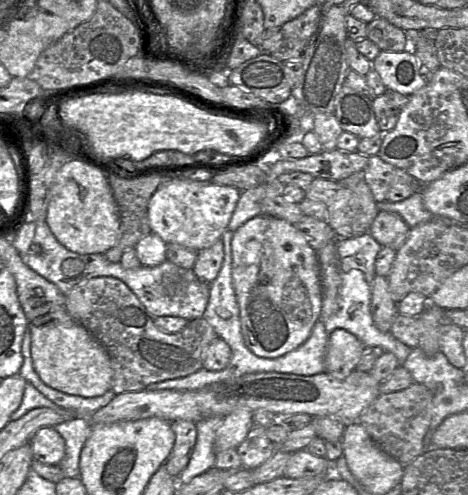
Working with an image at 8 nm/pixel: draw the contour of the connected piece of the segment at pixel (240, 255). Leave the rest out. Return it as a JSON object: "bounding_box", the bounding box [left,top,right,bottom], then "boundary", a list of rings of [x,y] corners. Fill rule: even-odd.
{"bounding_box":[231,214,322,358],"boundary":[[[261,214],[249,219],[234,231],[231,253],[232,283],[247,348],[259,357],[277,358],[303,344],[314,324],[321,320],[322,286],[317,251],[308,244],[294,224]]]}

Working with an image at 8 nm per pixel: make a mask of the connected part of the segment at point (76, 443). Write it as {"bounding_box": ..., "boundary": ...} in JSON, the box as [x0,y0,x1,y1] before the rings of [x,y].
{"bounding_box":[54,416,91,477],"boundary":[[[76,416],[55,425],[54,429],[65,440],[65,455],[58,466],[65,477],[79,477],[81,451],[91,433],[88,417]]]}

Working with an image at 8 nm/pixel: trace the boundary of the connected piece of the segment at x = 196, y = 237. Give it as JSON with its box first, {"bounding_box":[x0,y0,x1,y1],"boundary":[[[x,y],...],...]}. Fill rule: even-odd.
{"bounding_box":[148,176,241,251],"boundary":[[[177,176],[162,183],[148,202],[151,231],[166,243],[178,243],[197,251],[212,246],[227,229],[241,191],[233,186],[195,181]]]}

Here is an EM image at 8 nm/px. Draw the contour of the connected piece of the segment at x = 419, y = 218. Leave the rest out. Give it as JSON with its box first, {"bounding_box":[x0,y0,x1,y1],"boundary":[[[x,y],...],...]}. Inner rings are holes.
{"bounding_box":[378,188,436,229],"boundary":[[[421,188],[403,201],[378,203],[378,210],[398,214],[410,229],[421,223],[433,221],[436,217],[424,207]]]}

